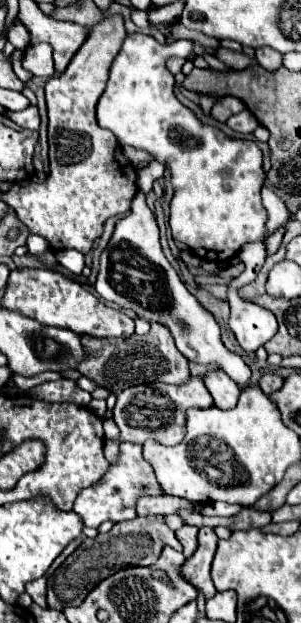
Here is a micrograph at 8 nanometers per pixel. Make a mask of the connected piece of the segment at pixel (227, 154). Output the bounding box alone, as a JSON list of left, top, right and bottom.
[97,34,267,262]

